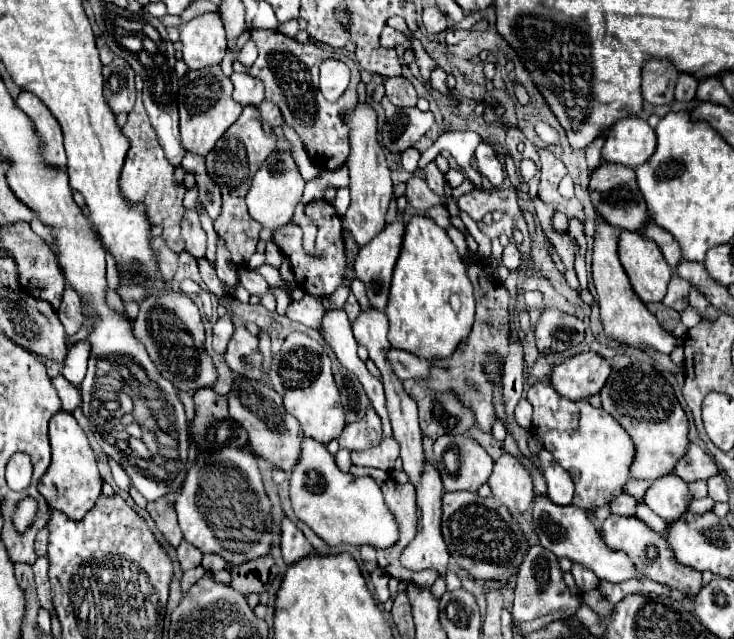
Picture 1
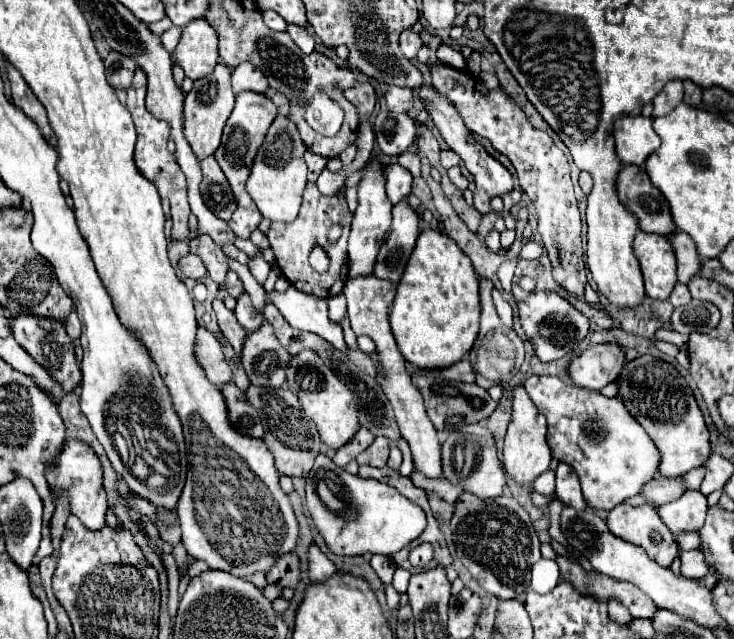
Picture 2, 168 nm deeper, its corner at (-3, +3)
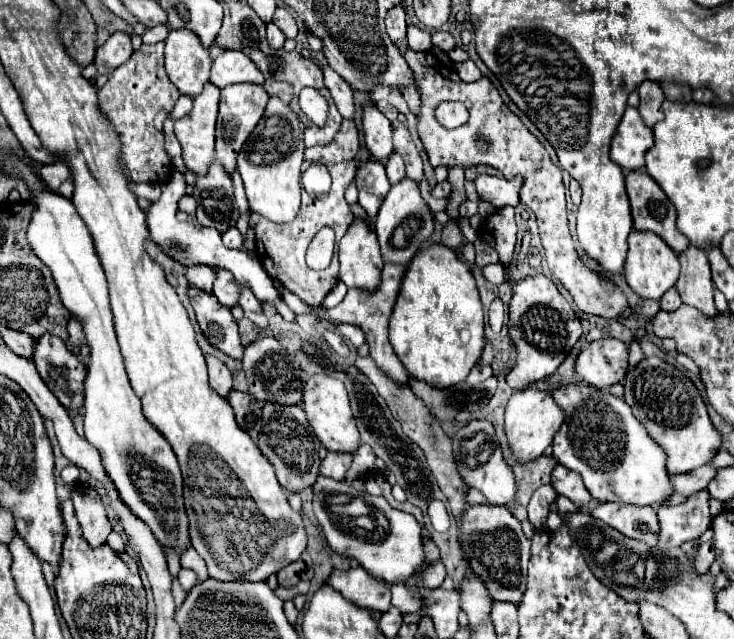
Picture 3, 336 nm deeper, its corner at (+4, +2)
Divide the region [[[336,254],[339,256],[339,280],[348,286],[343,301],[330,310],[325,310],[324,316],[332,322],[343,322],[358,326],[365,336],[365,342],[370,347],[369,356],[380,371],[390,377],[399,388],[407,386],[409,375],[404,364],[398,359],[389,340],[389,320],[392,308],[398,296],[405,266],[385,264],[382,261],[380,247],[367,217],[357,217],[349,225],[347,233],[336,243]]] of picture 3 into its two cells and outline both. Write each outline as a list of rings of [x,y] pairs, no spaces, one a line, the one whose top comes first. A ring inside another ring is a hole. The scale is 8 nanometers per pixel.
[[[357,217],[347,233],[336,243],[339,256],[339,280],[348,288],[373,291],[380,284],[382,261],[380,247],[367,217]]]
[[[394,264],[383,265],[380,284],[377,289],[367,291],[365,289],[348,288],[343,301],[337,307],[330,308],[330,310],[325,310],[324,312],[325,318],[332,320],[332,322],[352,324],[363,331],[365,342],[370,347],[369,356],[373,364],[376,364],[380,371],[390,377],[399,388],[407,386],[410,377],[404,368],[404,364],[394,353],[392,344],[390,344],[389,320],[400,290],[401,281],[403,281],[405,268],[405,266]]]

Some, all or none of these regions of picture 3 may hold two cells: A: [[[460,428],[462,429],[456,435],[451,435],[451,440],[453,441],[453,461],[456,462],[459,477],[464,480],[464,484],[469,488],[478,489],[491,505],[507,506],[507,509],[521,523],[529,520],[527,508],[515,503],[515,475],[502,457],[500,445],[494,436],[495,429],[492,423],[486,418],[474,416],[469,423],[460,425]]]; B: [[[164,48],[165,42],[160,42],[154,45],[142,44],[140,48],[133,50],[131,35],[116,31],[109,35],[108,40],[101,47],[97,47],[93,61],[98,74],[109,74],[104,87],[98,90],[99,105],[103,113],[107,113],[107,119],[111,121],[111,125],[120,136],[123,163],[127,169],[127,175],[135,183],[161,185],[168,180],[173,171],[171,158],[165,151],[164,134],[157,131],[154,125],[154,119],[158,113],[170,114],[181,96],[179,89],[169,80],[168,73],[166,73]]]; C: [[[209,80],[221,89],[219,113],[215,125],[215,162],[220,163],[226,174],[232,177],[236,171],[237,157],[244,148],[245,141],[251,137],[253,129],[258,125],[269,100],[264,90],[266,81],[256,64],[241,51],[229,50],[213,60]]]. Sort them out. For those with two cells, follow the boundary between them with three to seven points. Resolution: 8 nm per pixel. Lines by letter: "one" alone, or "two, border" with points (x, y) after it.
A: one
B: two, border (133, 50), (130, 56), (109, 74)
C: two, border (262, 85), (238, 82), (227, 84), (221, 89)

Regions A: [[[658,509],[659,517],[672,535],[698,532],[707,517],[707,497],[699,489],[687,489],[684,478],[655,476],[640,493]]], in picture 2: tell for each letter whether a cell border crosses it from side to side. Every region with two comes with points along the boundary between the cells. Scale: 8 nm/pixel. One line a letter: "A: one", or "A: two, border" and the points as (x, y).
A: two, border (688, 489), (678, 498), (662, 503), (657, 508)

